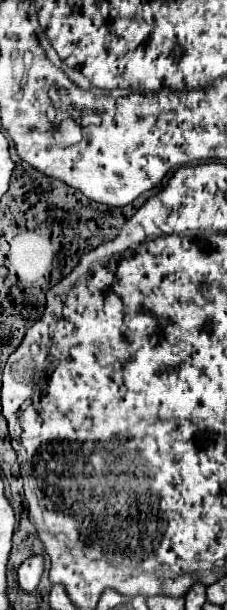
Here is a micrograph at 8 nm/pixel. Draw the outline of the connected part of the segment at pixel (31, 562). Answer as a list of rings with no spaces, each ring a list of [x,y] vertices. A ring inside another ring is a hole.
[[[31,556],[17,570],[19,588],[23,592],[27,592],[27,594],[33,594],[37,590],[37,586],[39,586],[41,574],[43,574],[43,558],[41,556]]]

